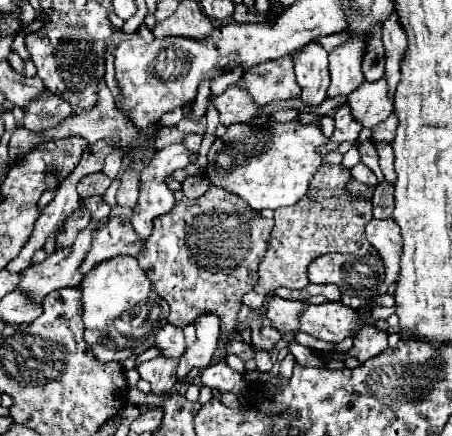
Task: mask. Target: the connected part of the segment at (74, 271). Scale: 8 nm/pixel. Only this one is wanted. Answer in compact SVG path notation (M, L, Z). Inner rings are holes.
M88 197L88 199L84 199L82 203L90 209L92 219L90 219L88 227L82 229L82 231L76 235L76 241L74 241L70 247L66 247L66 249L56 249L56 251L54 251L52 255L48 255L42 263L30 265L28 269L24 269L24 271L20 273L20 285L18 285L18 287L24 289L32 301L42 301L42 299L44 299L48 293L52 293L52 291L58 291L58 289L64 289L64 287L78 287L78 285L82 283L84 275L80 273L80 263L84 261L86 253L90 251L90 241L92 241L92 233L94 233L94 229L96 229L96 223L98 223L102 217L106 217L106 215L110 213L110 207L106 205L106 201L104 201L102 197Z

